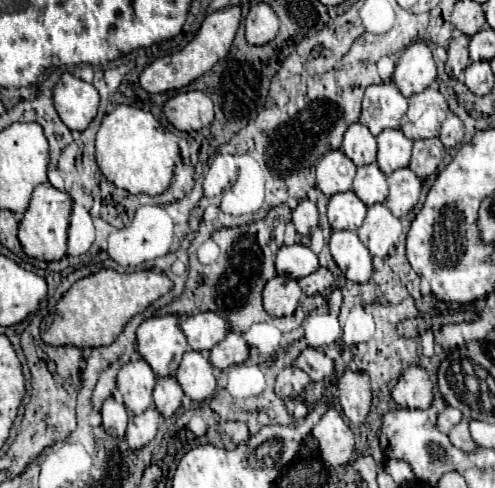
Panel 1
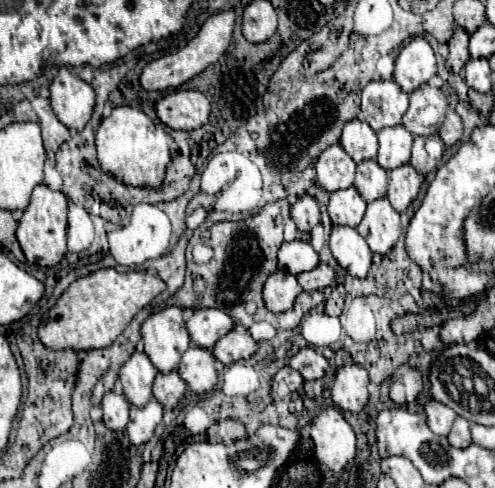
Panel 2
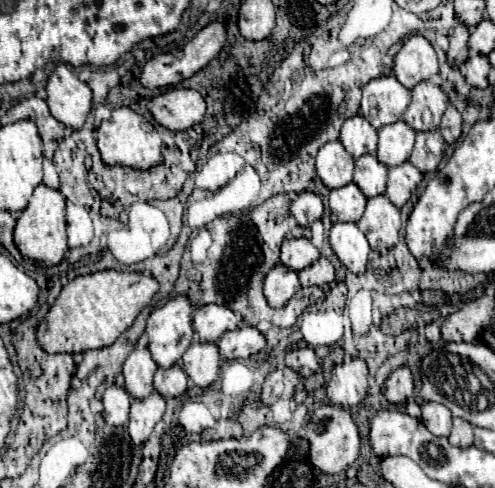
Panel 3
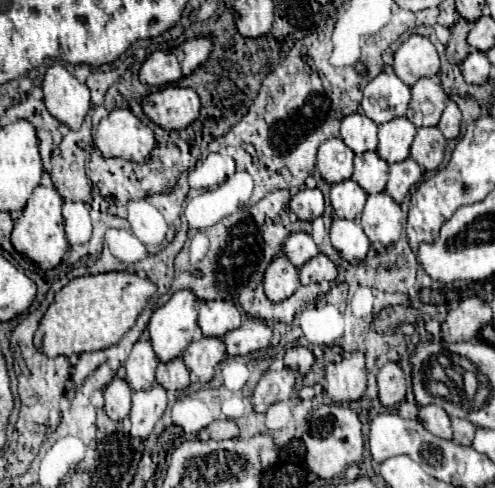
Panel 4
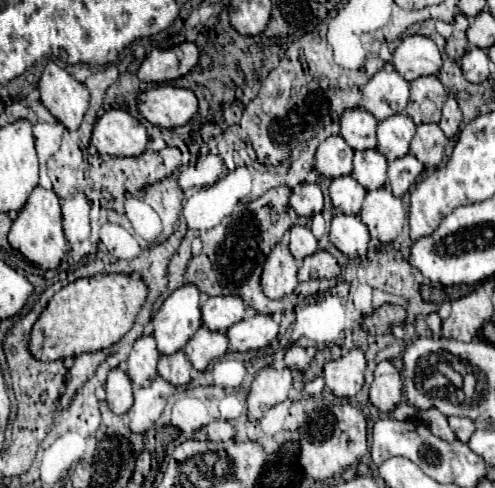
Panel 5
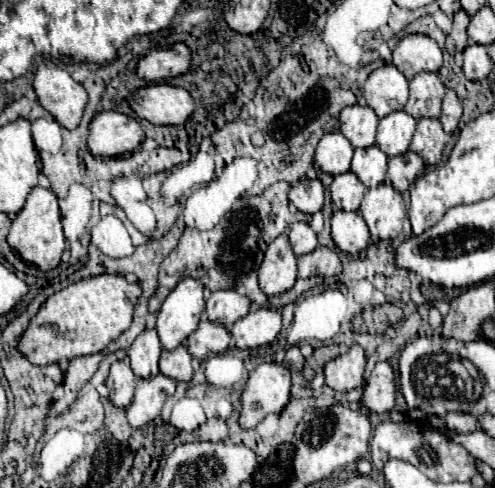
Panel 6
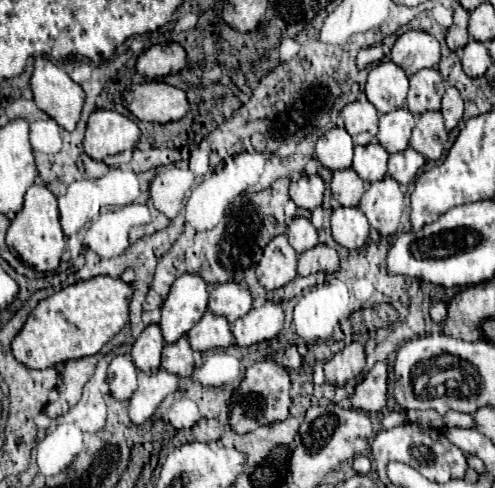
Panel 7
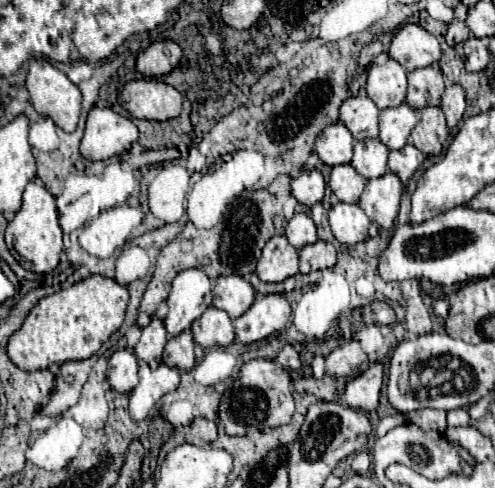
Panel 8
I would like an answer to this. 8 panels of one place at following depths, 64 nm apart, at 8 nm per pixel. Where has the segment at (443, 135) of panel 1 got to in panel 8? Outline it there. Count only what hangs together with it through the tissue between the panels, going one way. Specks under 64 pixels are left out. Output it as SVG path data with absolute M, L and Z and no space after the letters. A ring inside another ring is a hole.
M450 84L444 94L442 94L442 104L440 108L444 110L446 114L446 120L448 120L448 126L456 126L462 116L464 116L464 110L466 110L466 94L464 94L464 88L460 84Z

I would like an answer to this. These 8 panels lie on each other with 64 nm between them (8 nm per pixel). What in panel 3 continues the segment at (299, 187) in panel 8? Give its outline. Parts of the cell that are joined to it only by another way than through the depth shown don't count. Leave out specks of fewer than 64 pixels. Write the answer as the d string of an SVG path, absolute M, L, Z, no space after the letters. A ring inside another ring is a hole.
M300 192L296 200L290 204L292 216L298 220L300 226L310 226L314 220L322 216L322 198L316 192Z

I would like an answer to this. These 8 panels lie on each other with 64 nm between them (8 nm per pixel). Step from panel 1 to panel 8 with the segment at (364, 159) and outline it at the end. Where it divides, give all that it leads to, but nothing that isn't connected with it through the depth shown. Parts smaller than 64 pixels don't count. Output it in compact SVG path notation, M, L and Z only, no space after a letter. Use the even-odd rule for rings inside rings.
M354 96L342 102L340 120L356 140L378 136L378 106L368 96Z

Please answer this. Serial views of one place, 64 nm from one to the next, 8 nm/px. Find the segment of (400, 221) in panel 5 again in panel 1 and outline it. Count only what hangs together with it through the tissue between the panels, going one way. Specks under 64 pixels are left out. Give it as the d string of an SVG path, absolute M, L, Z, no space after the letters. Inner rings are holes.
M386 202L368 206L368 214L358 228L358 238L368 246L372 256L384 258L402 234L402 222L390 212Z

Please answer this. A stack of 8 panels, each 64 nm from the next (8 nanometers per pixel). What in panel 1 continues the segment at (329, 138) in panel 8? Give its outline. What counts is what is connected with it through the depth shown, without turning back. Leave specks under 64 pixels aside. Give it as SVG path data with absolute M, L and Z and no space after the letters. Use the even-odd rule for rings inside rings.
M330 150L316 166L316 186L330 198L338 192L352 190L354 174L354 162L342 150Z

